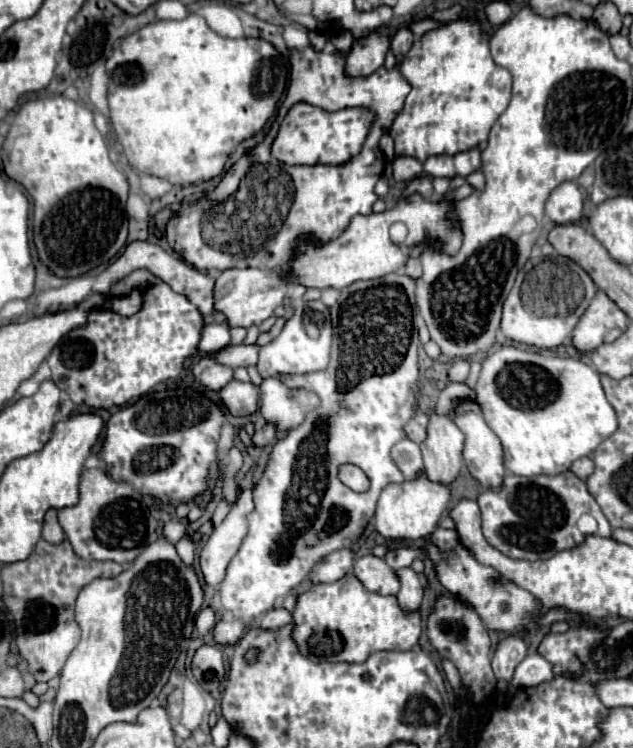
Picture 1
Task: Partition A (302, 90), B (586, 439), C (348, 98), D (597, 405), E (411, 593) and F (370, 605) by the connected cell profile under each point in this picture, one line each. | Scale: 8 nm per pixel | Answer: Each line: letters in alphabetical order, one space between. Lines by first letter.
A C
B D
E
F

